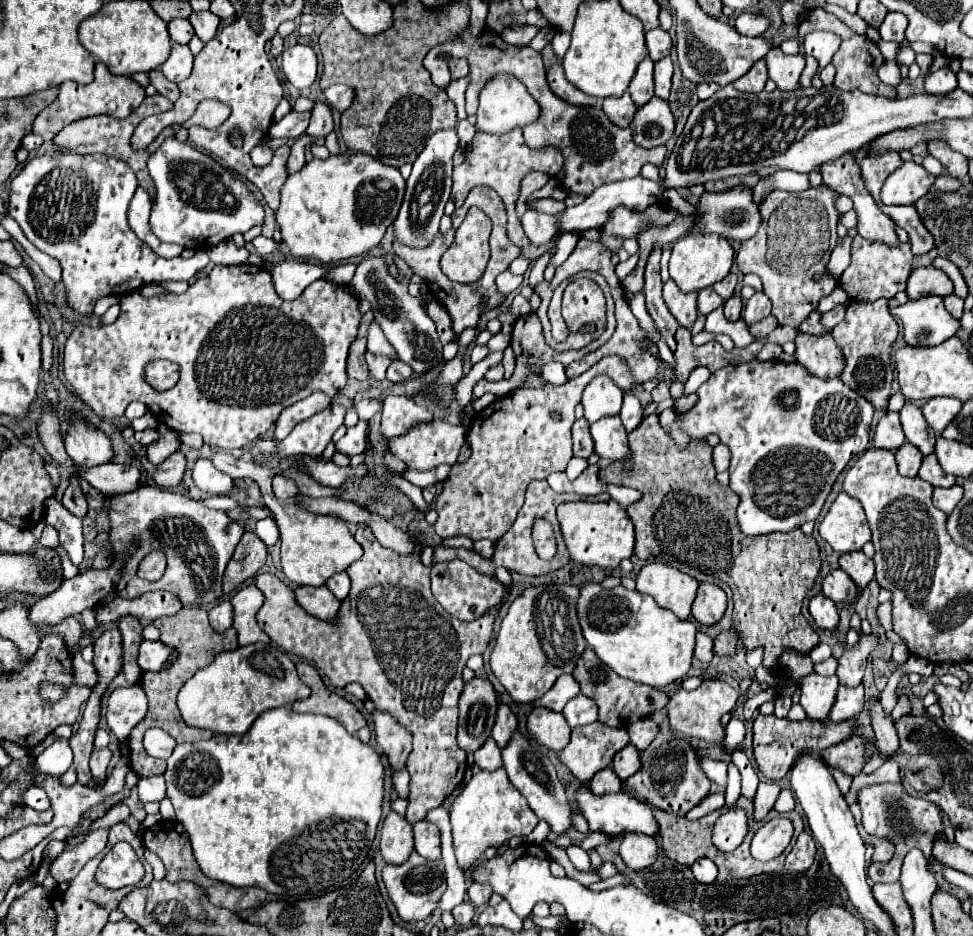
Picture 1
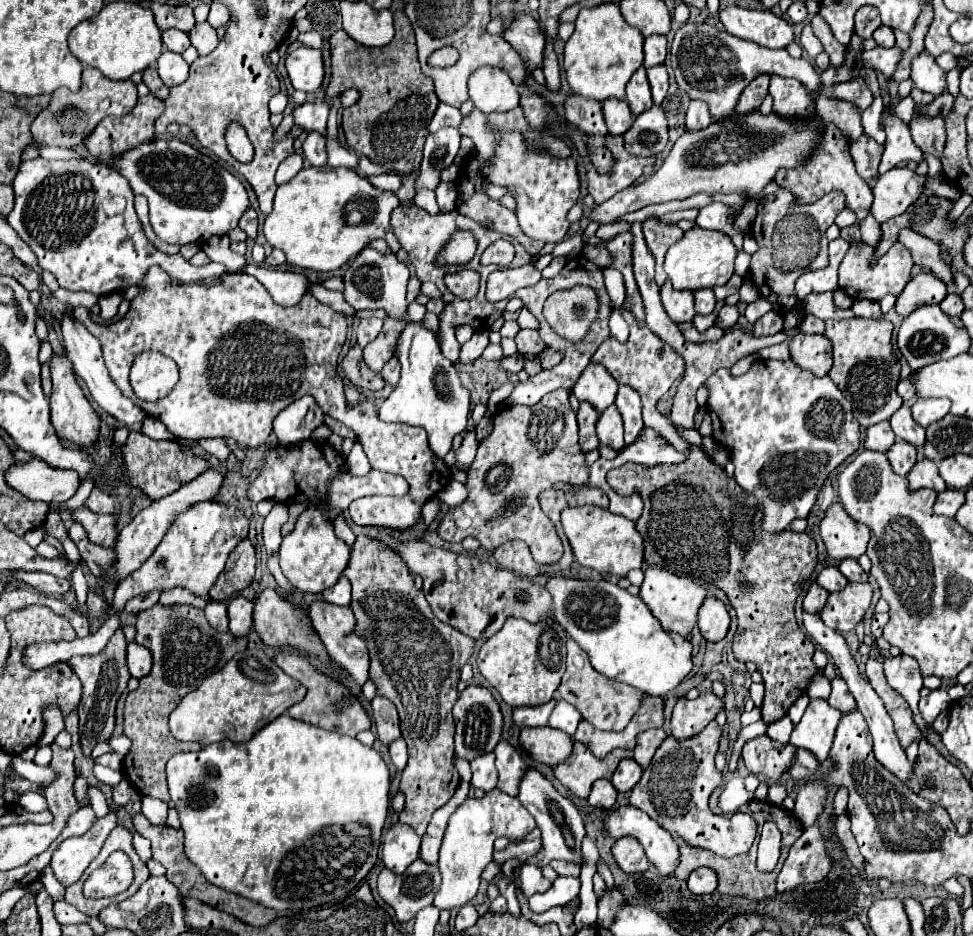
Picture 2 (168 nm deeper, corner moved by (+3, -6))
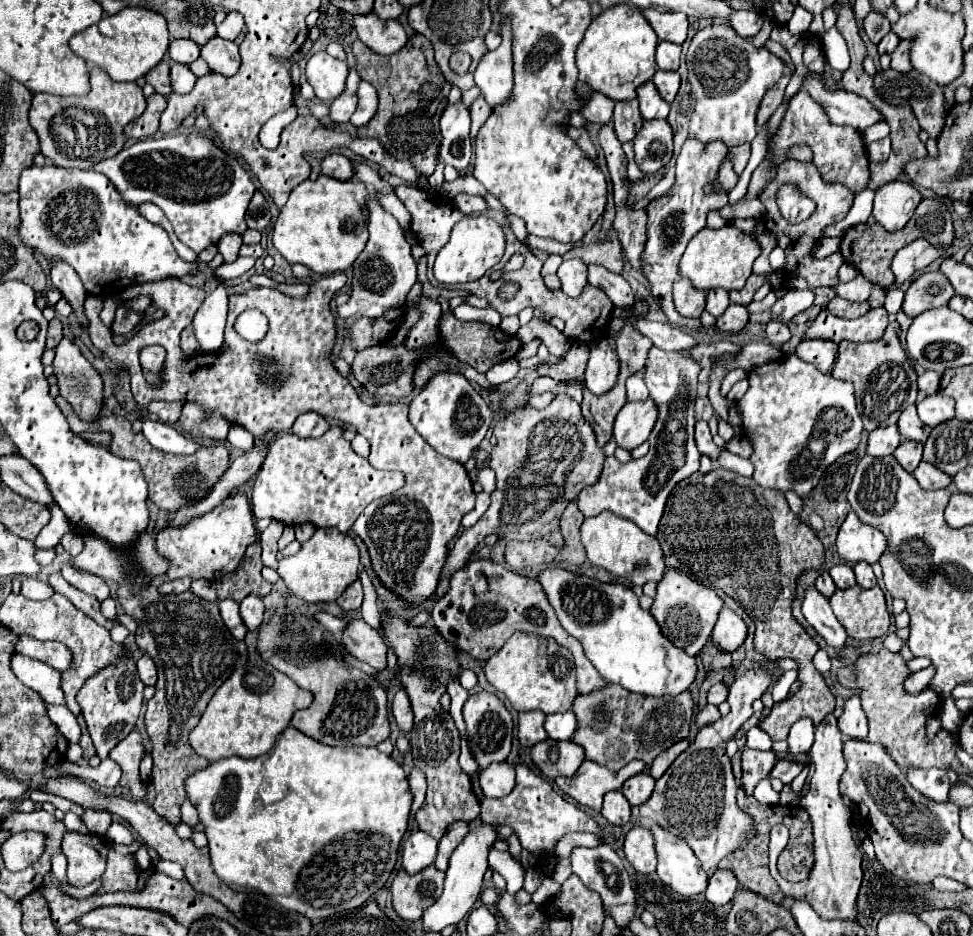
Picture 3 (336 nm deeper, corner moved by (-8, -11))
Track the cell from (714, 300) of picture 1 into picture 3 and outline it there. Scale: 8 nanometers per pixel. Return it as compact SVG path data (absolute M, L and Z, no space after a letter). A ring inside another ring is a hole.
M713 288L713 290L709 290L707 292L707 312L709 314L713 314L715 318L717 316L721 316L727 308L729 308L729 294L727 294L727 290L723 290L723 288Z

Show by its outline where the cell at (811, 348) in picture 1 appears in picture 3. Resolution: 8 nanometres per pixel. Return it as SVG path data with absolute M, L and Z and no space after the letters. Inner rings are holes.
M803 340L795 354L805 362L815 364L823 374L831 374L837 358L837 344L833 340Z

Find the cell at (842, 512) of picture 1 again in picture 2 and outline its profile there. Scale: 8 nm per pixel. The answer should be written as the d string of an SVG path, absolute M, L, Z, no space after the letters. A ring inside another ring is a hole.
M834 503L828 507L822 523L820 535L826 545L826 551L832 559L858 559L870 541L870 529L854 521L842 507L842 503Z

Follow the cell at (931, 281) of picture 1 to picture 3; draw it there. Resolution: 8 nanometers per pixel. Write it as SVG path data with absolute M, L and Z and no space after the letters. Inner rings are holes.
M925 272L905 292L903 300L903 312L909 318L919 316L925 310L941 308L945 306L953 296L951 282L941 272Z

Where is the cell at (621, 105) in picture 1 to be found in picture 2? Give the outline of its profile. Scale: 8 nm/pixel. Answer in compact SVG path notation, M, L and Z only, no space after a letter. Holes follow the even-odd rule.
M606 99L602 105L604 121L610 135L622 135L634 121L634 115L624 99Z

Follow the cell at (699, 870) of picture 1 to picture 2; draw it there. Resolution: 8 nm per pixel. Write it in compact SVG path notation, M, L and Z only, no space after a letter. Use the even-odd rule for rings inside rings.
M698 867L696 871L690 873L688 877L688 889L696 895L702 895L702 893L712 893L718 885L718 879L716 879L716 873L708 867Z

